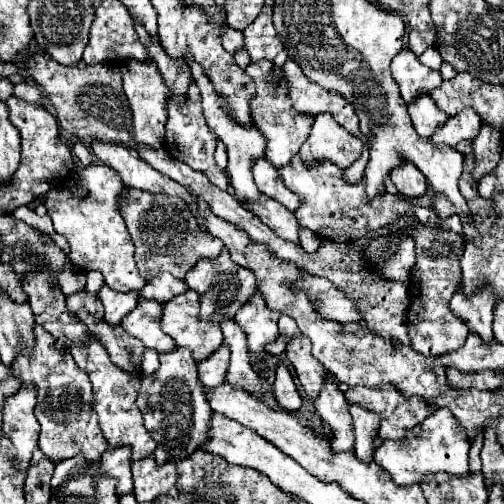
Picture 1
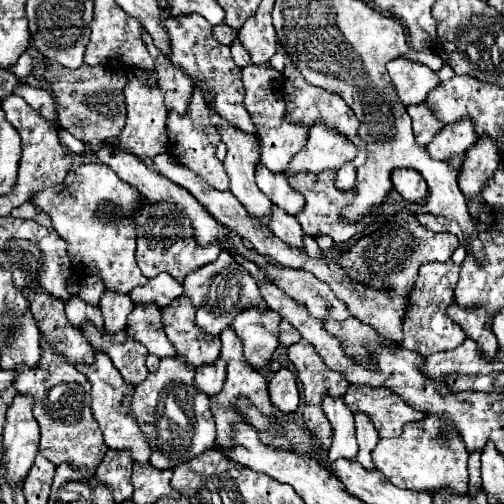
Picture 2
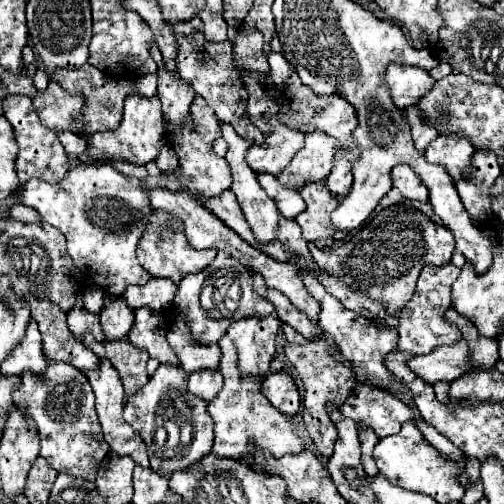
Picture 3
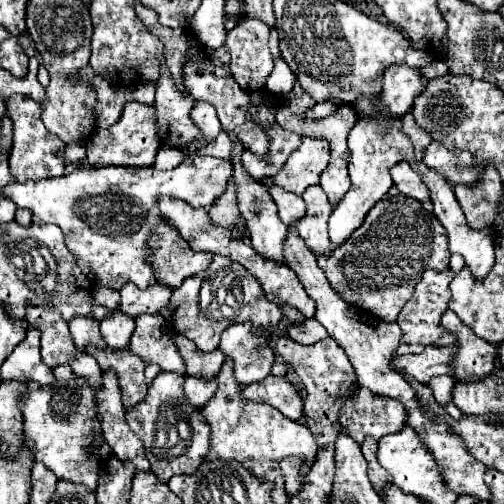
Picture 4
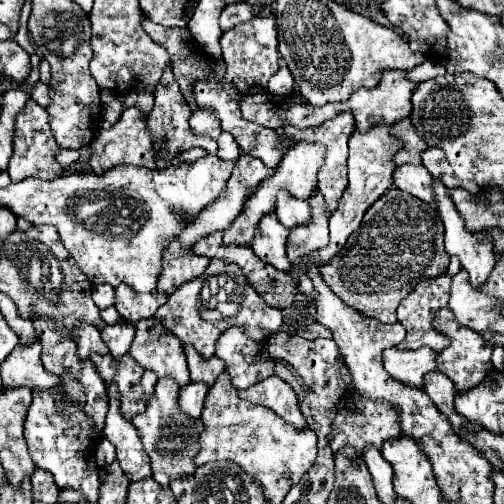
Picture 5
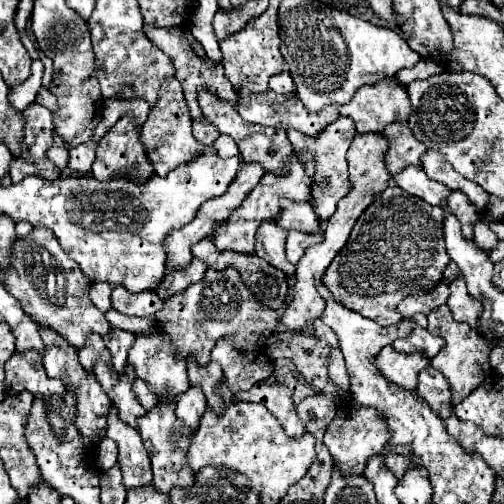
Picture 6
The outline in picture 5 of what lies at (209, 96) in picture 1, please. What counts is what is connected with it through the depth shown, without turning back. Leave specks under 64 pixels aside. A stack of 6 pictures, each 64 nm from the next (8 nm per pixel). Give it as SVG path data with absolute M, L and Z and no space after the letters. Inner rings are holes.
M272 212L272 216L264 216L264 220L260 220L250 246L256 252L256 256L260 256L260 260L266 260L274 268L288 272L292 270L292 264L284 252L286 242L288 242L288 232L290 230L284 228L276 220L276 214Z

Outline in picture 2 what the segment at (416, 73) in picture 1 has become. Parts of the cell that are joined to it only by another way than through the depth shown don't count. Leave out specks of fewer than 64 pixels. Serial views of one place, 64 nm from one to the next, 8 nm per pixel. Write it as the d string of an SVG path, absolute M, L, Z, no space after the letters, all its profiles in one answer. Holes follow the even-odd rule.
M404 56L388 62L386 68L396 86L398 98L402 100L404 106L424 102L428 92L440 84L440 78L436 76L436 72L432 72L428 66L412 62Z

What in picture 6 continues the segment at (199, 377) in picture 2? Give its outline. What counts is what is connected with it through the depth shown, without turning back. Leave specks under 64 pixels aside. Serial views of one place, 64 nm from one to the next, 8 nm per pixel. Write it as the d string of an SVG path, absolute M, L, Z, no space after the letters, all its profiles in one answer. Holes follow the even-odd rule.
M188 388L188 392L182 392L178 396L176 414L180 420L190 424L194 430L198 428L198 422L200 422L204 410L206 410L204 392L200 392L200 388Z

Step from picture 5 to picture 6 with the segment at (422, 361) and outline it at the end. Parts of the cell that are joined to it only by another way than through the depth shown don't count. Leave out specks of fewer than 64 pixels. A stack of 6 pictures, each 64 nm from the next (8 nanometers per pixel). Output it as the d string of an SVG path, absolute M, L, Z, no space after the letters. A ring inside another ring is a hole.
M384 346L376 358L376 366L390 382L406 390L412 390L416 388L418 374L430 366L430 358L424 352L402 354L402 352L396 352L392 346Z

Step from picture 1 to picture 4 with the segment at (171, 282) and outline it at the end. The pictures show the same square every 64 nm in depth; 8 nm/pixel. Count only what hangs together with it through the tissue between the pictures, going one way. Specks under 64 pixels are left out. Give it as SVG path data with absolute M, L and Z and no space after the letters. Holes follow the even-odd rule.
M124 284L120 290L120 310L132 318L136 318L138 314L156 314L160 312L160 308L164 308L172 296L172 290L166 284L152 284L152 288L140 290L134 284Z

